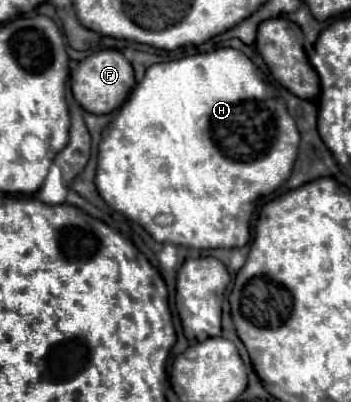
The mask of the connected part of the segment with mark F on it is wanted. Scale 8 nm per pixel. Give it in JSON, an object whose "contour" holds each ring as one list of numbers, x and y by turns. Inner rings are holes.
{"contour":[[103,49,103,51,97,51,97,53,85,57,70,76,70,87,71,91,73,91,73,97,79,101,79,105,85,111,95,113,95,115,111,113,117,107,121,107,123,101,127,99,127,95,131,93,133,85,135,85,133,67,123,57,123,53,117,51,117,49]]}

